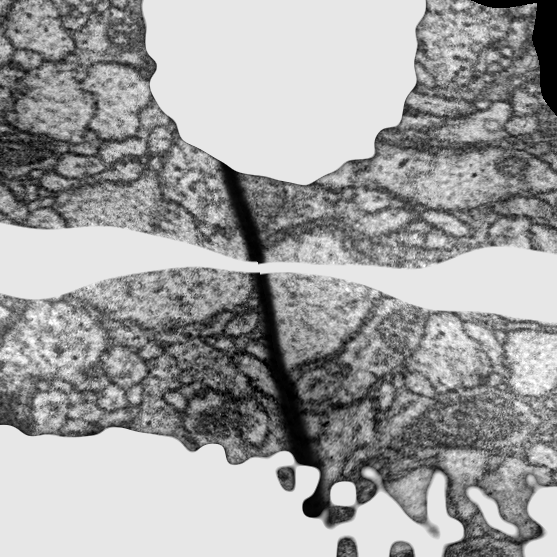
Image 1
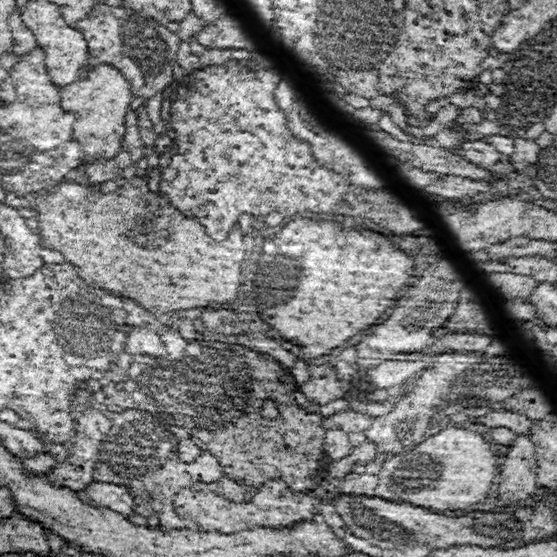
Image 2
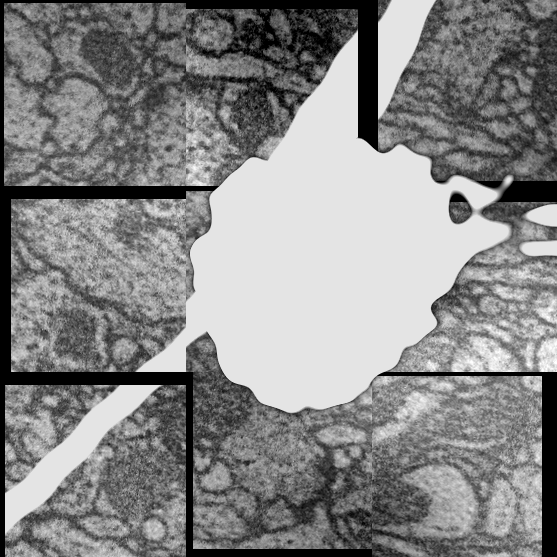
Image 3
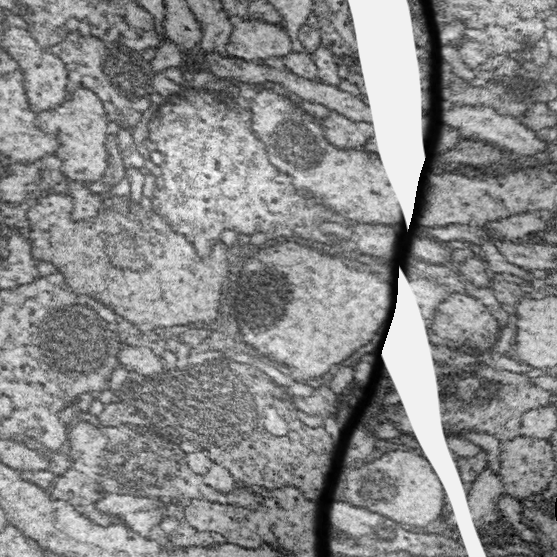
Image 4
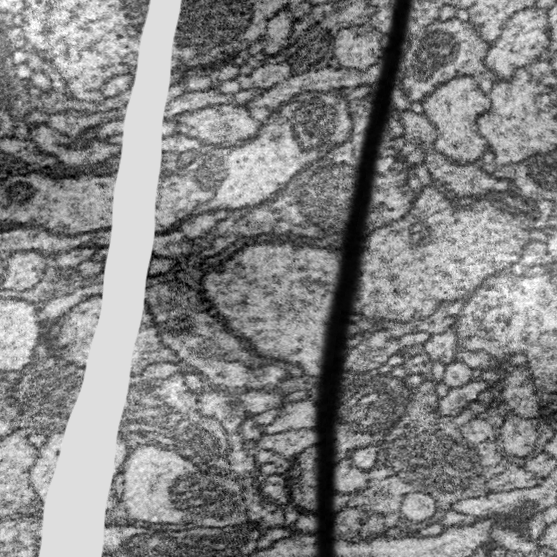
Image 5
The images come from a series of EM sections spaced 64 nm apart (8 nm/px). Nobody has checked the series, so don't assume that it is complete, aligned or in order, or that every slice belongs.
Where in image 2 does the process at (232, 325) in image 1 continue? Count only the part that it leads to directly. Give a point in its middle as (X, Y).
(211, 319)

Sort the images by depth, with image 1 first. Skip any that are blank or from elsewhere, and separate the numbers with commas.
1, 5, 3, 2, 4

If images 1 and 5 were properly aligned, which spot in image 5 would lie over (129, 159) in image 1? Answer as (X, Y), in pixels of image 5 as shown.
(446, 178)

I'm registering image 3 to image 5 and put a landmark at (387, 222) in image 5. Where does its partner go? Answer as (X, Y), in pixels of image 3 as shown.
(157, 220)

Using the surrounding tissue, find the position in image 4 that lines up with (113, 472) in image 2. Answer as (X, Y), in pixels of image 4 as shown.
(115, 484)

